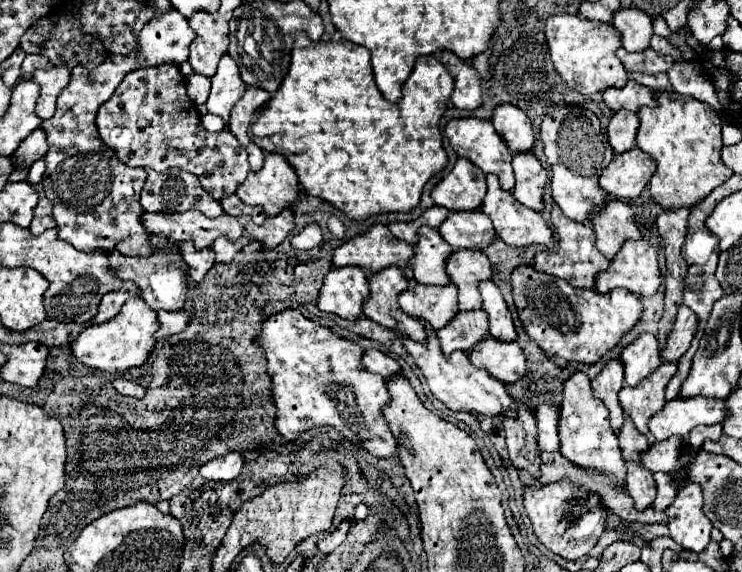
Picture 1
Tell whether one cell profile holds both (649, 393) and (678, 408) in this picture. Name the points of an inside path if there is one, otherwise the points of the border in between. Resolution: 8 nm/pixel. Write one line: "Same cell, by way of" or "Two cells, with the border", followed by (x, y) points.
Two cells, with the border (656, 441), (648, 424), (653, 415), (661, 412), (667, 401)

